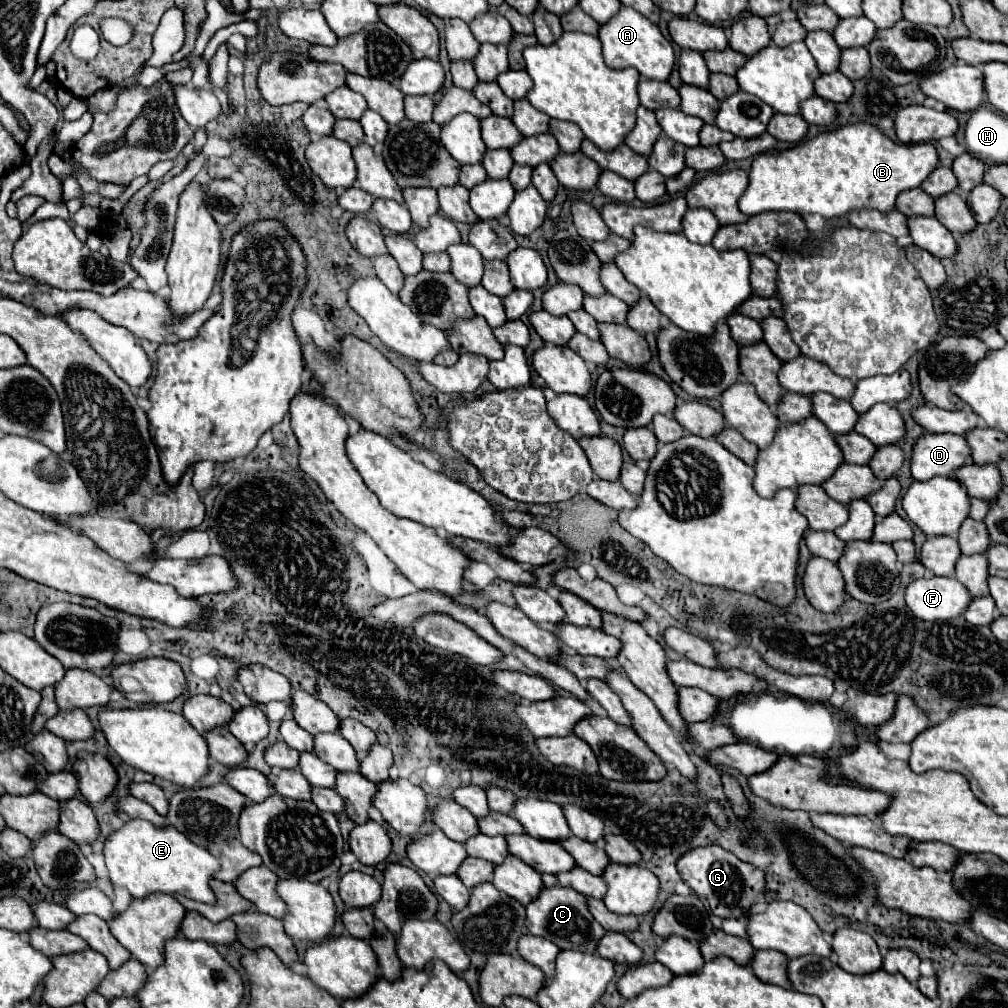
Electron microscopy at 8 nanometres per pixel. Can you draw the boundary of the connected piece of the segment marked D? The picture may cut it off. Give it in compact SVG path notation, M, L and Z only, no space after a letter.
M927 434L915 444L911 458L911 474L925 482L935 476L951 476L959 466L971 462L971 450L965 438L955 434Z

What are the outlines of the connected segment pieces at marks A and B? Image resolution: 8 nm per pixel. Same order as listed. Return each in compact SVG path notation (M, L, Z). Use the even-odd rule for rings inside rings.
M623 6L609 22L599 28L599 40L603 44L603 56L609 68L625 70L635 68L649 80L667 80L675 66L675 52L671 42L661 34L659 26L649 22L645 16L637 14L633 8Z
M871 124L841 126L837 130L823 132L817 138L805 140L789 150L757 156L749 172L749 186L739 200L739 208L749 216L759 212L791 210L797 214L821 214L823 218L841 218L849 216L851 210L871 208L887 214L895 210L897 196L903 190L919 188L935 166L939 166L939 156L933 144L897 144Z

